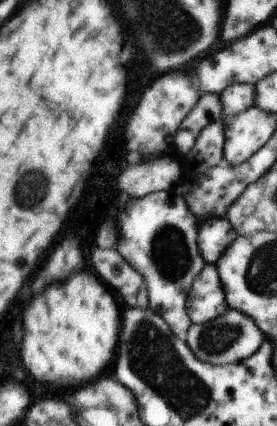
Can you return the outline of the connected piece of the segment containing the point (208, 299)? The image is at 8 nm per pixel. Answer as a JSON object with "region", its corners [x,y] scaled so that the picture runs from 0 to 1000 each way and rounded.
{"region":[[[740,617],[679,685],[679,742],[700,761],[744,761],[755,751],[801,742],[823,725],[783,624]]]}

